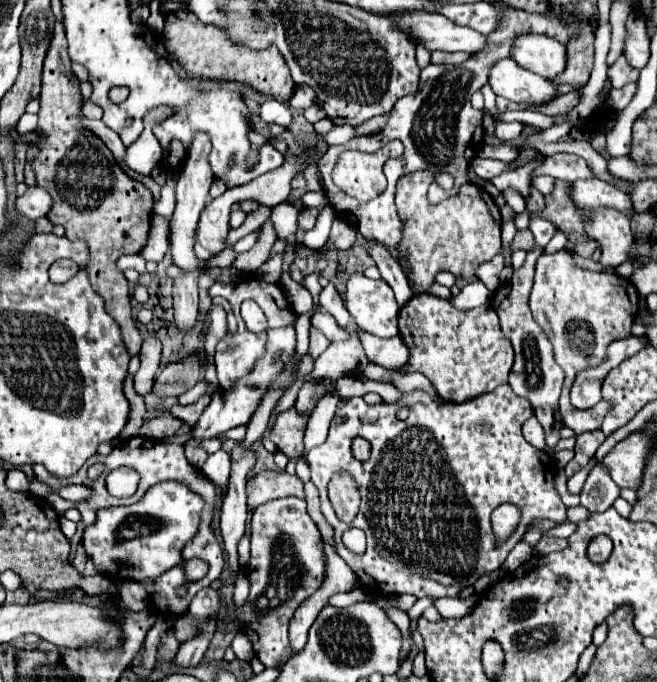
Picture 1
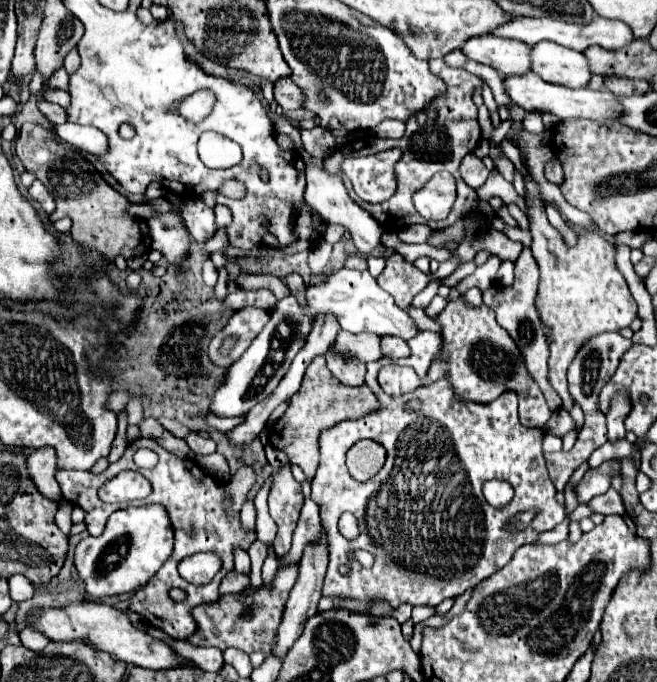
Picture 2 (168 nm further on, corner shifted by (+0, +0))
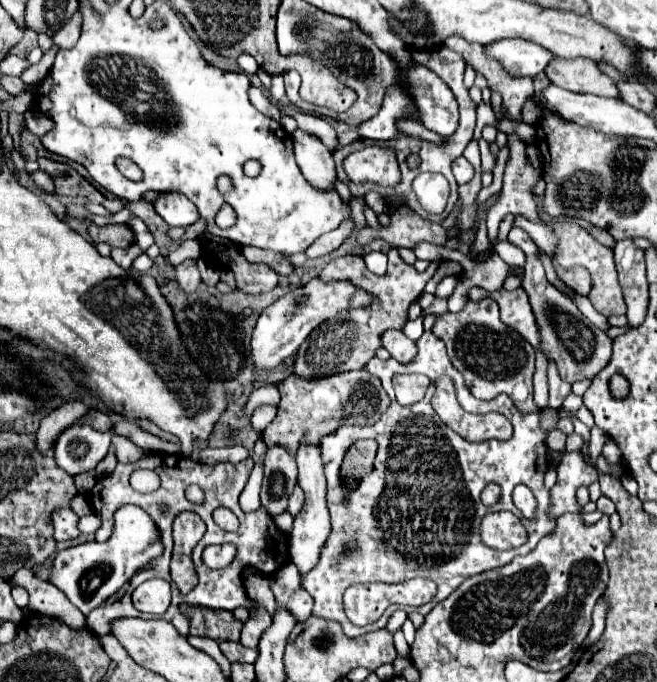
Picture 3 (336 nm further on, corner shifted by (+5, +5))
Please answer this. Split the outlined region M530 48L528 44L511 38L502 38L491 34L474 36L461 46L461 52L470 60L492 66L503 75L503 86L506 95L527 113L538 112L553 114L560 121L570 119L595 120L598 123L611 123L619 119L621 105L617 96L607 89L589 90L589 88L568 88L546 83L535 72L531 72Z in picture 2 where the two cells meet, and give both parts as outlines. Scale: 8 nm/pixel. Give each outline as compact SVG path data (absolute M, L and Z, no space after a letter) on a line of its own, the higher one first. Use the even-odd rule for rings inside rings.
M486 34L466 40L461 52L470 60L492 66L505 77L531 71L530 48L519 40Z
M525 72L525 75L508 75L503 77L503 86L506 95L527 113L538 112L553 114L560 121L570 119L595 120L598 123L611 123L619 119L621 115L621 105L618 103L617 96L607 89L589 90L589 88L568 88L556 84L546 83L535 72Z

